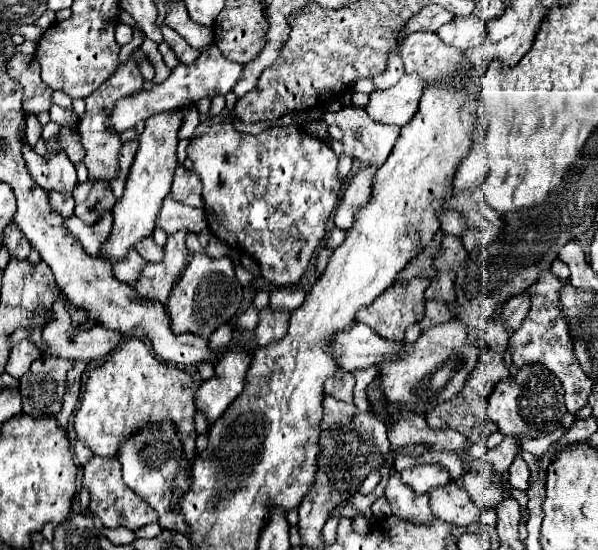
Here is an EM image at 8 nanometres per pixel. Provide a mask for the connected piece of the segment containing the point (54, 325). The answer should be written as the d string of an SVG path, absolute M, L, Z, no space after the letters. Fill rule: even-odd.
M58 293L58 299L52 305L52 319L42 329L42 339L46 343L46 347L44 347L46 355L54 355L58 359L72 359L72 361L96 361L96 359L102 359L104 355L108 355L118 345L120 333L110 331L100 325L94 325L90 331L78 331L78 327L74 329L70 311L68 311L62 295ZM74 333L76 333L76 337L74 337Z

